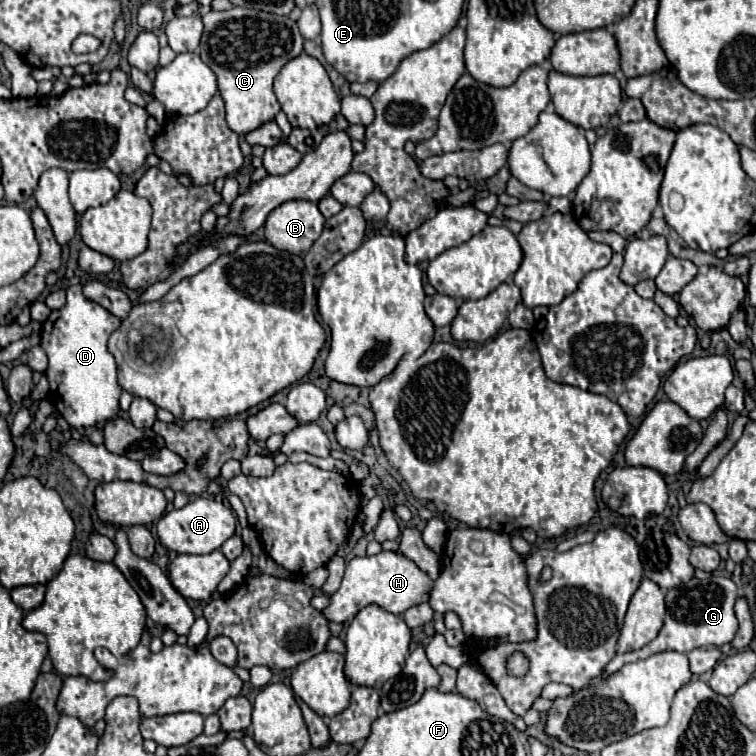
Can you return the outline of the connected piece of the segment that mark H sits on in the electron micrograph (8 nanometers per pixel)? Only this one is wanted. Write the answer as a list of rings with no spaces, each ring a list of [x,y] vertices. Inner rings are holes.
[[[382,550],[376,556],[354,556],[348,560],[342,584],[330,596],[330,604],[322,610],[322,614],[328,618],[328,622],[340,624],[352,620],[354,614],[358,614],[358,610],[368,604],[376,604],[392,614],[402,614],[402,610],[408,610],[418,602],[426,602],[430,586],[434,586],[434,582],[426,578],[426,574],[422,574],[422,570],[400,552]]]

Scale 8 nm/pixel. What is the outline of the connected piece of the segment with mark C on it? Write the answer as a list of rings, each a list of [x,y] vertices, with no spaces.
[[[230,8],[226,12],[208,12],[202,16],[204,32],[200,40],[200,58],[216,74],[218,92],[226,106],[226,122],[236,134],[248,134],[260,124],[272,120],[280,104],[272,90],[272,80],[280,68],[302,52],[304,38],[296,22],[248,8]]]

